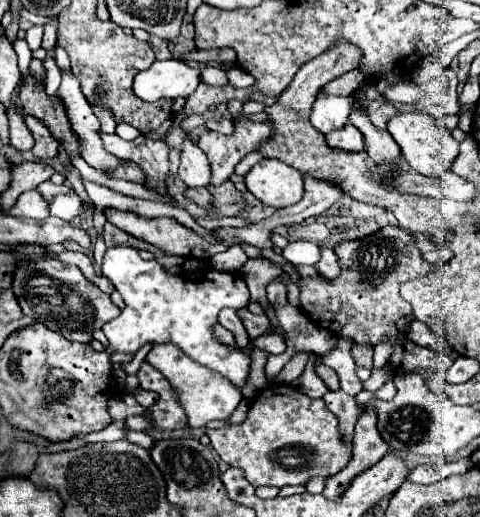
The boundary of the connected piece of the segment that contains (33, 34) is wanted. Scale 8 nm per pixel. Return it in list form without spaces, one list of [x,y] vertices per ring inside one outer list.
[[[33,25],[27,31],[27,43],[31,49],[39,49],[41,47],[41,37],[43,37],[43,27],[41,25]]]

